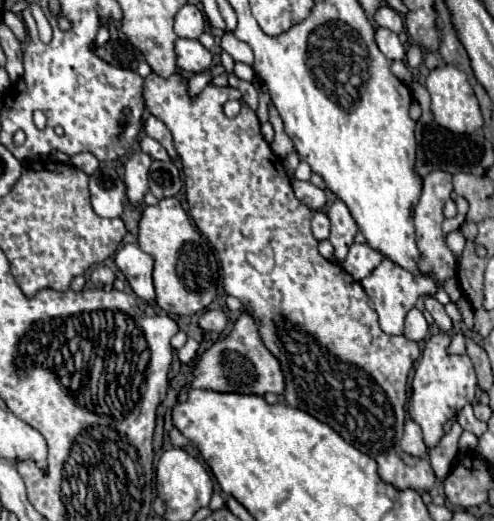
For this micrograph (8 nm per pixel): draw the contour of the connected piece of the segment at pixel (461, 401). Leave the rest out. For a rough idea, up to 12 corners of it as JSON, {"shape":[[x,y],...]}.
{"shape":[[432,336],[412,378],[410,418],[428,448],[474,400],[468,356]]}

